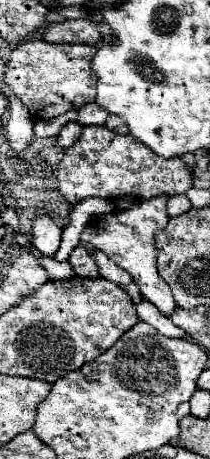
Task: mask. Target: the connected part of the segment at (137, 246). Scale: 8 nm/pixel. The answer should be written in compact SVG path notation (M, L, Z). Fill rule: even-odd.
M158 196L136 202L130 210L114 210L110 214L94 216L90 218L90 222L82 232L82 242L86 242L94 250L104 252L114 264L124 268L138 284L142 296L150 300L162 314L170 316L178 308L178 304L174 302L168 284L156 272L156 252L154 252L154 232L162 230L170 220L166 214L166 200L168 200L166 196Z

